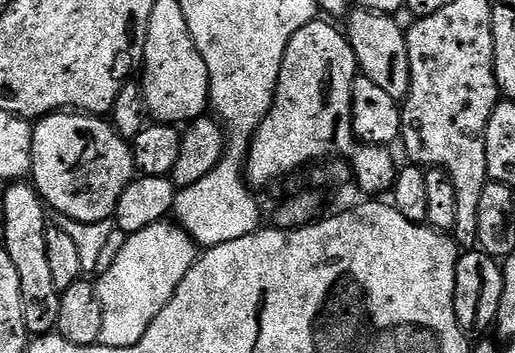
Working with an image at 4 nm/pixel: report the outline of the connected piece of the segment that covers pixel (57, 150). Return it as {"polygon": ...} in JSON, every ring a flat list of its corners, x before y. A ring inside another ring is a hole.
{"polygon":[[57,113,45,115,33,126,31,182,40,192,40,198,56,215,87,223,112,219,119,198,137,174,129,140,116,132,115,126,76,127,76,119,77,116,72,113]]}

